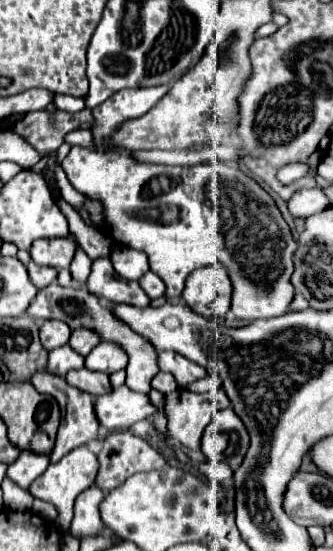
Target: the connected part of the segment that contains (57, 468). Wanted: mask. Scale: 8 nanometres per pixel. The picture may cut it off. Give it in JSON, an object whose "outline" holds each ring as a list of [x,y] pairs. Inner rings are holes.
{"outline":[[[78,446],[76,450],[72,450],[70,454],[66,454],[60,462],[48,466],[48,470],[36,478],[30,486],[30,494],[34,498],[40,498],[44,502],[50,502],[56,506],[56,512],[58,512],[58,520],[56,524],[66,532],[70,522],[72,522],[72,506],[74,506],[74,500],[78,494],[82,494],[88,486],[94,486],[94,480],[96,480],[96,474],[98,474],[98,468],[100,468],[100,462],[98,462],[98,456],[88,448],[88,446]]]}

